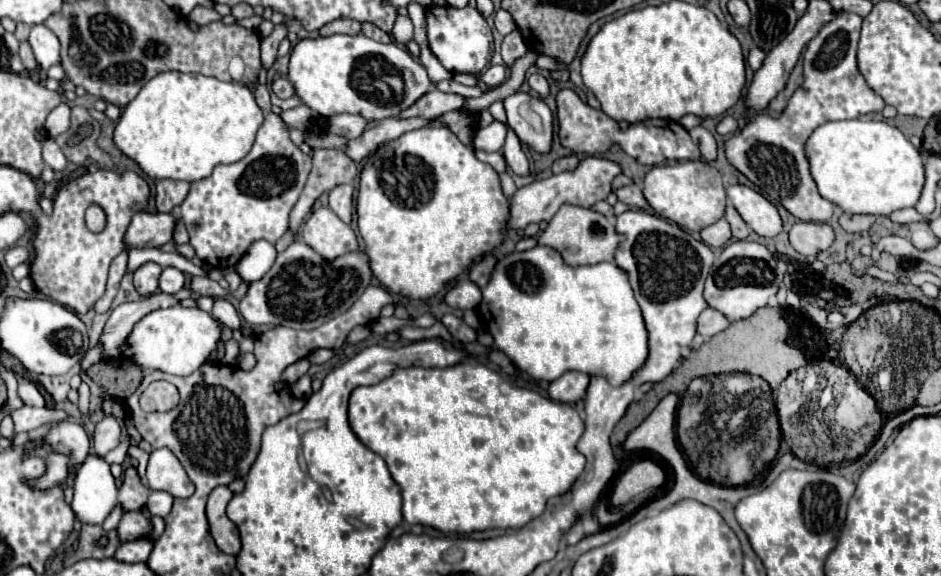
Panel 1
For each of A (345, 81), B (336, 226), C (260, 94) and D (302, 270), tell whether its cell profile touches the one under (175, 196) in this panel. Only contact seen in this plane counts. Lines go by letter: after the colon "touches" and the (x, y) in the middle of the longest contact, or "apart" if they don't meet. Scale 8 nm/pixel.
A: apart
B: apart
C: apart
D: apart

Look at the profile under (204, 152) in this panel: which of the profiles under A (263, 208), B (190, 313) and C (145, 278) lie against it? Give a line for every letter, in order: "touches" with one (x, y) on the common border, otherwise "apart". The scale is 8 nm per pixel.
A: touches (237, 160)
B: apart
C: apart

